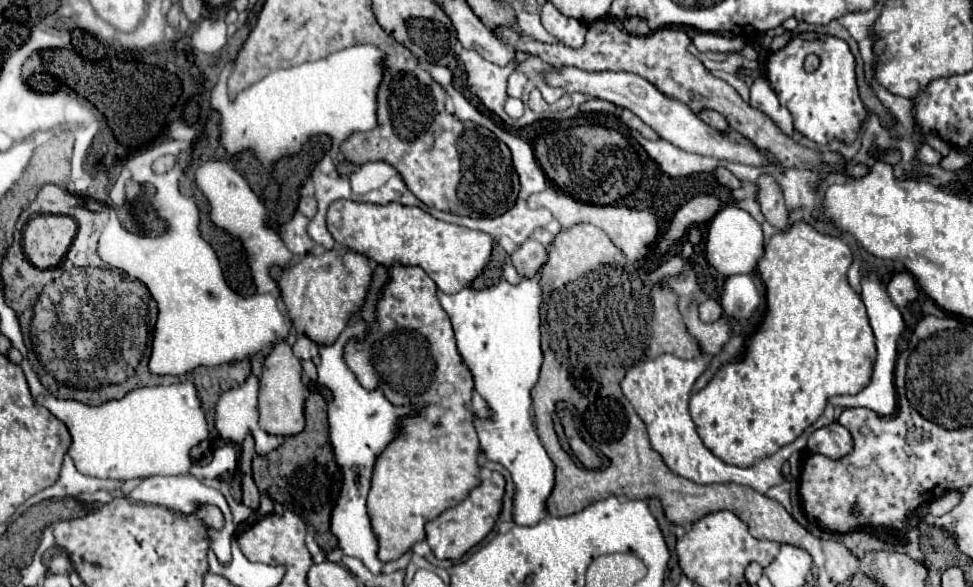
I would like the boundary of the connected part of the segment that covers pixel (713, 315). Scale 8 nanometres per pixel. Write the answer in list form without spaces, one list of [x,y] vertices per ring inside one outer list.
[[[707,299],[707,301],[703,301],[703,305],[699,305],[699,315],[701,315],[701,319],[707,321],[707,323],[717,321],[717,319],[721,317],[721,313],[723,313],[723,309],[721,309],[719,301]]]

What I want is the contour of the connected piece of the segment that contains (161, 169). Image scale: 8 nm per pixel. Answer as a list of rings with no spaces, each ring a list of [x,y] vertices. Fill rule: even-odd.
[[[165,155],[165,157],[161,157],[161,159],[157,159],[157,161],[153,163],[153,171],[155,171],[155,173],[165,173],[165,171],[169,171],[175,163],[177,163],[177,157],[175,157],[175,155]]]

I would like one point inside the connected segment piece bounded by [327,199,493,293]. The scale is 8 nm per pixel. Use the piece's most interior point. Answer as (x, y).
(452, 256)

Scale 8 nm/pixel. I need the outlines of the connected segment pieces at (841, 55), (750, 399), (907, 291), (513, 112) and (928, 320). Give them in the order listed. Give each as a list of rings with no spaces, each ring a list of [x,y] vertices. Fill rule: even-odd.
[[[799,33],[781,51],[769,57],[767,79],[779,95],[781,105],[791,111],[795,129],[799,133],[803,133],[817,145],[827,145],[833,139],[839,139],[843,143],[855,141],[867,109],[865,105],[861,105],[857,93],[855,59],[843,39],[821,33]],[[809,53],[815,53],[821,59],[819,69],[813,73],[803,71],[803,59]]]
[[[803,221],[791,225],[789,231],[775,233],[771,237],[769,245],[765,247],[765,255],[759,259],[759,273],[761,273],[761,277],[765,281],[765,287],[767,287],[767,313],[765,313],[765,319],[759,325],[759,329],[745,341],[745,355],[743,355],[743,359],[721,365],[717,369],[717,373],[713,375],[713,379],[699,393],[695,393],[691,397],[691,401],[689,401],[689,413],[691,413],[693,421],[695,421],[697,433],[703,439],[705,447],[715,457],[719,457],[721,461],[725,461],[729,465],[751,467],[759,459],[769,457],[769,455],[777,453],[781,447],[793,443],[809,425],[813,425],[819,419],[819,415],[825,411],[825,405],[827,405],[829,397],[833,397],[833,395],[855,395],[855,393],[859,393],[861,389],[867,387],[867,383],[871,379],[871,373],[873,373],[873,363],[875,363],[875,357],[877,357],[877,347],[875,347],[875,335],[873,335],[873,329],[869,325],[869,317],[867,317],[865,305],[863,305],[861,297],[851,289],[851,285],[847,281],[847,271],[849,271],[851,261],[853,261],[851,249],[841,239],[829,237],[829,235],[819,235],[815,229],[811,229],[811,225],[807,225]]]
[[[897,273],[889,285],[887,285],[887,293],[891,295],[891,299],[895,301],[895,305],[899,309],[907,307],[911,301],[917,299],[919,295],[919,289],[917,289],[917,283],[915,279],[909,275],[909,273]]]
[[[507,99],[505,111],[507,111],[507,115],[509,115],[509,117],[519,119],[519,117],[523,115],[523,111],[525,111],[525,105],[523,105],[523,101],[521,101],[521,99]]]
[[[931,315],[931,317],[925,317],[925,319],[919,321],[913,337],[915,337],[917,341],[921,341],[921,337],[923,337],[923,341],[925,341],[927,337],[931,337],[931,335],[935,335],[937,331],[943,331],[943,329],[947,329],[947,321],[939,321],[939,317],[933,317],[933,315]]]

